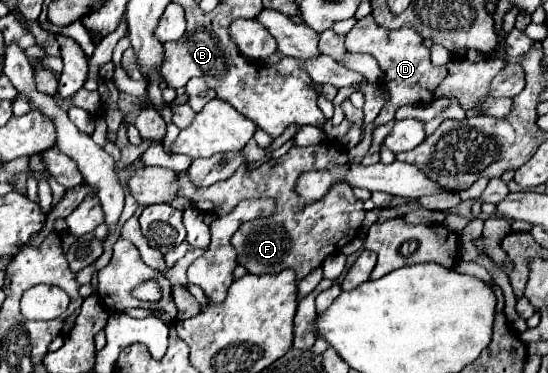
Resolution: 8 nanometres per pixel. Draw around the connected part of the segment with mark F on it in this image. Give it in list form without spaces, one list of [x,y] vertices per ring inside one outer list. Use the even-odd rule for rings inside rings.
[[[311,145],[311,147],[291,147],[283,157],[271,159],[255,169],[249,169],[249,165],[241,165],[229,179],[219,181],[211,187],[197,189],[185,173],[179,173],[179,195],[191,199],[195,207],[203,213],[215,213],[217,217],[223,217],[231,213],[231,209],[247,197],[275,197],[277,199],[277,211],[273,219],[261,219],[247,225],[241,225],[237,233],[233,235],[231,243],[239,253],[239,263],[247,267],[249,273],[263,275],[263,273],[279,273],[283,269],[293,269],[297,273],[297,279],[305,277],[311,269],[319,267],[325,257],[335,255],[343,249],[345,243],[349,243],[357,229],[361,227],[361,221],[365,217],[363,203],[353,195],[353,189],[343,185],[333,185],[331,193],[323,197],[323,201],[315,201],[311,205],[299,207],[299,195],[295,193],[295,181],[301,173],[307,173],[311,169],[335,169],[335,165],[347,163],[347,149],[341,145]]]

